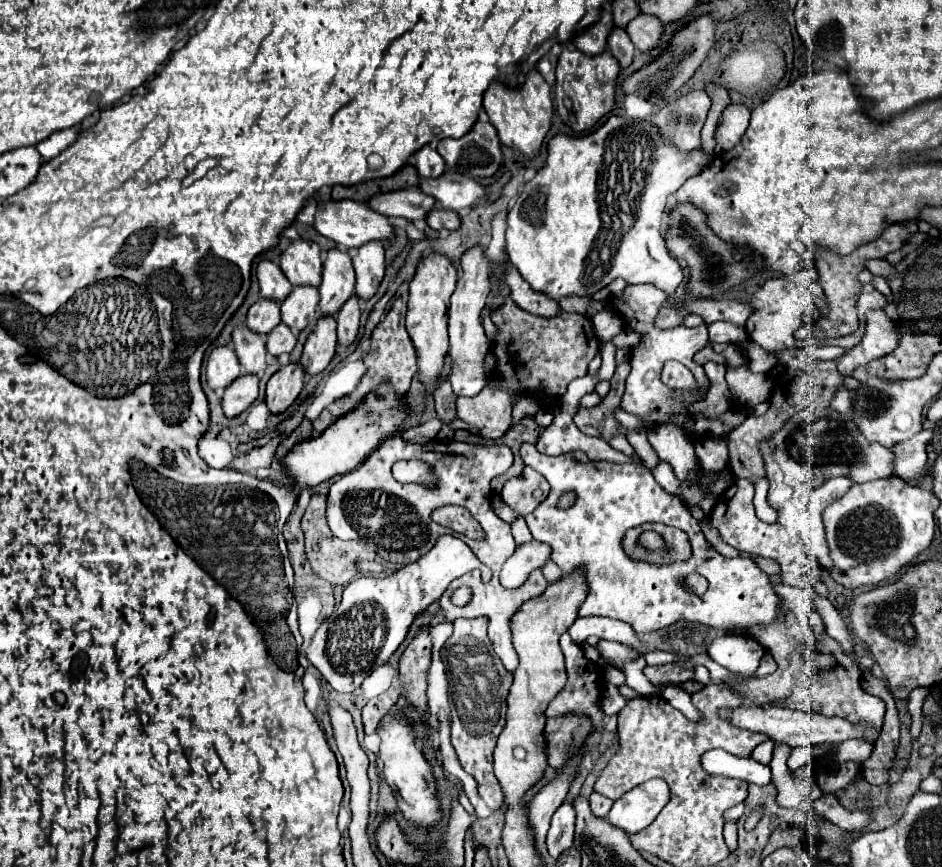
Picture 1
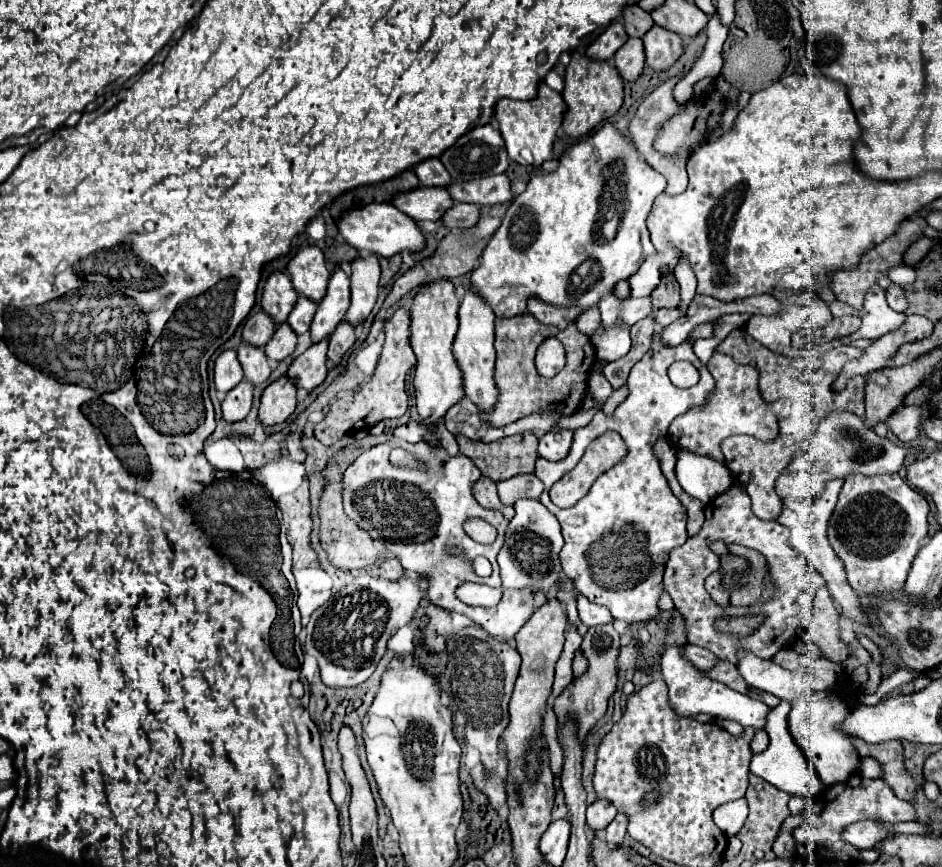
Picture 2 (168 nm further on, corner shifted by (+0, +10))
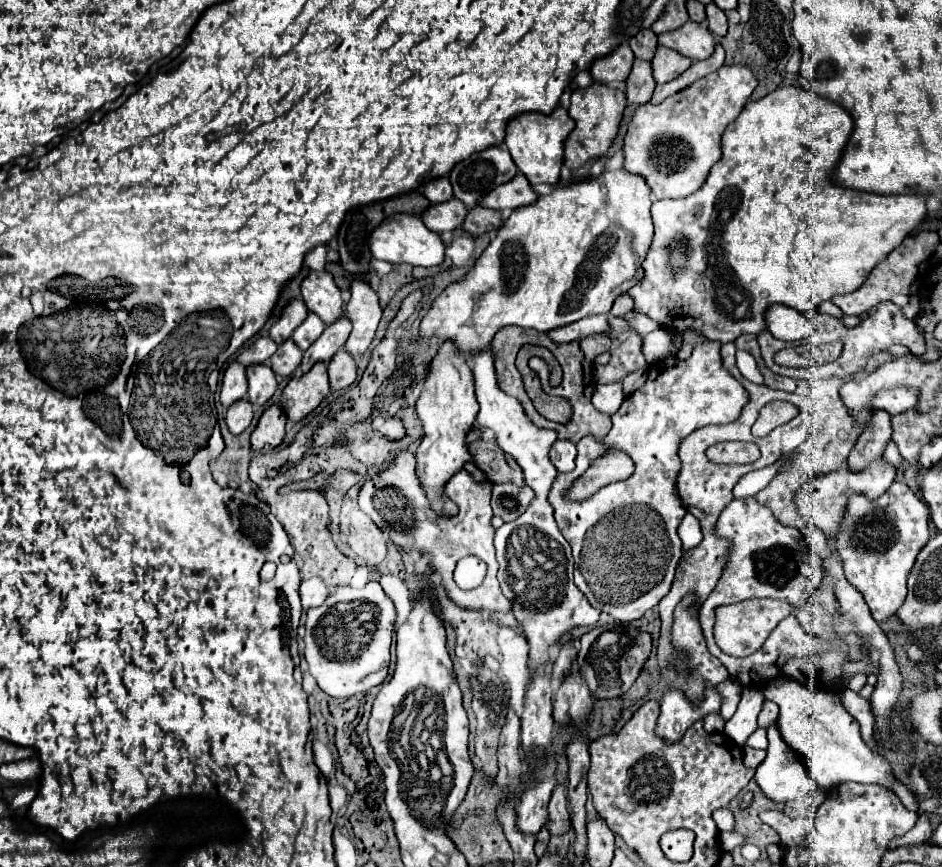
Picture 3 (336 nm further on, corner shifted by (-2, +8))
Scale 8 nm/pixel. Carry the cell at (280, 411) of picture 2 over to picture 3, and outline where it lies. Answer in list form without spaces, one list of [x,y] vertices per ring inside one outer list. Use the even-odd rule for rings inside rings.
[[[278,404],[270,406],[262,414],[256,430],[250,436],[252,452],[260,452],[264,446],[270,448],[280,446],[284,440],[284,426],[286,426],[286,418],[282,418],[282,410],[278,410]]]

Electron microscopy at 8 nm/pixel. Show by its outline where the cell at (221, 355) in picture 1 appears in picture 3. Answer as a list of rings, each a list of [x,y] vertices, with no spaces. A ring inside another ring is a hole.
[[[232,362],[222,378],[222,390],[220,390],[220,402],[224,408],[232,406],[234,402],[242,400],[246,396],[248,384],[246,384],[246,368],[238,366],[238,362]]]

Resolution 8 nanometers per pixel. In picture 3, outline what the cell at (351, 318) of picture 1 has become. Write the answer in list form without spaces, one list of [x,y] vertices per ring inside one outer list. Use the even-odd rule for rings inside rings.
[[[338,350],[334,362],[328,364],[328,378],[330,378],[330,390],[338,392],[354,384],[356,380],[356,362],[346,354],[344,350]]]

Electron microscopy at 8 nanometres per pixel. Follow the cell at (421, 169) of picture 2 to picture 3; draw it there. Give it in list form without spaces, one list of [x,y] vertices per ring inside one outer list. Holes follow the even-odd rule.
[[[444,176],[444,178],[430,180],[428,184],[424,184],[422,194],[430,200],[430,204],[448,202],[448,200],[452,198],[452,186],[450,186],[450,180],[448,180],[446,176]]]

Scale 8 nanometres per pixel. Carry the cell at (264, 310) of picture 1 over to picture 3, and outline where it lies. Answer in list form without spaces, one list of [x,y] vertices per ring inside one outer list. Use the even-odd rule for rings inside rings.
[[[258,336],[254,340],[254,344],[248,344],[240,354],[238,354],[238,362],[242,366],[254,366],[254,364],[266,364],[272,354],[276,352],[276,344],[268,338],[268,336]]]

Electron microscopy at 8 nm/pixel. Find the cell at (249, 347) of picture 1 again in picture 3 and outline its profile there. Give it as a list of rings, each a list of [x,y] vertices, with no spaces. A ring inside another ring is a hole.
[[[262,364],[262,366],[248,366],[246,374],[248,374],[246,400],[252,404],[258,404],[258,406],[264,406],[272,398],[272,394],[276,392],[276,386],[278,386],[274,372],[266,364]]]

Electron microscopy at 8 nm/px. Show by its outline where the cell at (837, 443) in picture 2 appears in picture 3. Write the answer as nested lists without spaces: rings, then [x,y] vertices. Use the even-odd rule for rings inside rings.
[[[882,458],[874,460],[870,464],[870,468],[866,468],[862,474],[850,472],[848,466],[844,464],[840,470],[830,472],[826,476],[812,478],[808,484],[804,484],[796,492],[796,506],[798,506],[800,514],[810,520],[810,524],[814,524],[816,528],[820,528],[826,534],[826,538],[836,540],[838,530],[840,530],[840,524],[844,520],[844,512],[846,512],[846,506],[848,506],[848,498],[852,494],[862,494],[862,496],[874,500],[874,498],[878,498],[878,496],[884,494],[884,490],[894,482],[894,478],[896,478],[896,470],[892,466],[888,466],[888,464],[884,464]]]

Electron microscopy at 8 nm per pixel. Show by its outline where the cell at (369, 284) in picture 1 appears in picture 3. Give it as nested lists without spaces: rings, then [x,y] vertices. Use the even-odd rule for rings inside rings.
[[[354,280],[350,292],[352,292],[352,298],[346,304],[346,316],[354,328],[344,350],[354,360],[360,360],[376,336],[376,328],[382,318],[382,308],[370,284],[362,280]]]

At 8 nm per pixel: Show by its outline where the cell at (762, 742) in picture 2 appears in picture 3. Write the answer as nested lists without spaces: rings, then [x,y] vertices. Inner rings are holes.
[[[744,746],[744,764],[748,766],[748,768],[758,768],[758,764],[762,764],[762,760],[764,760],[764,756],[766,756],[766,752],[764,750],[754,750],[754,748],[748,748],[748,746]]]

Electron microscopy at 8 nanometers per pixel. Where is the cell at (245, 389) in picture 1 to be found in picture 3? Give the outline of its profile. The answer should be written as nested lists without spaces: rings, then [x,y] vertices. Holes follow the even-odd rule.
[[[240,400],[240,402],[234,402],[234,406],[228,408],[228,414],[226,414],[226,424],[228,424],[228,430],[232,434],[242,434],[252,422],[252,406],[250,402],[246,400]]]

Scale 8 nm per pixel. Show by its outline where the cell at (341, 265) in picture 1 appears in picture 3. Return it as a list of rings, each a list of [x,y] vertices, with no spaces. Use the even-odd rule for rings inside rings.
[[[346,316],[338,318],[338,322],[334,322],[334,326],[330,326],[330,328],[326,328],[322,338],[318,338],[318,342],[314,342],[314,346],[310,346],[310,350],[304,352],[300,370],[308,372],[318,362],[330,364],[334,354],[346,344],[346,340],[350,336],[350,330],[352,330],[350,320]]]

